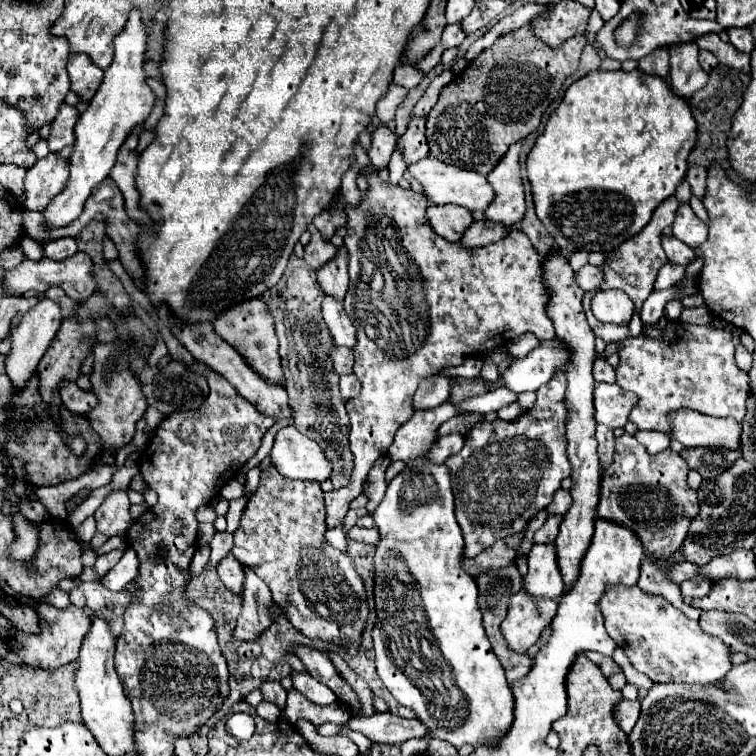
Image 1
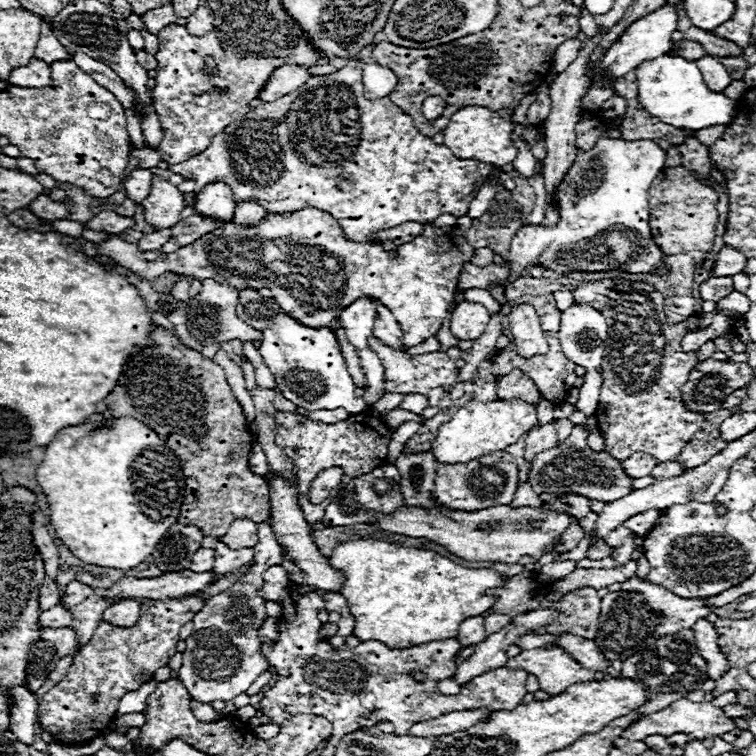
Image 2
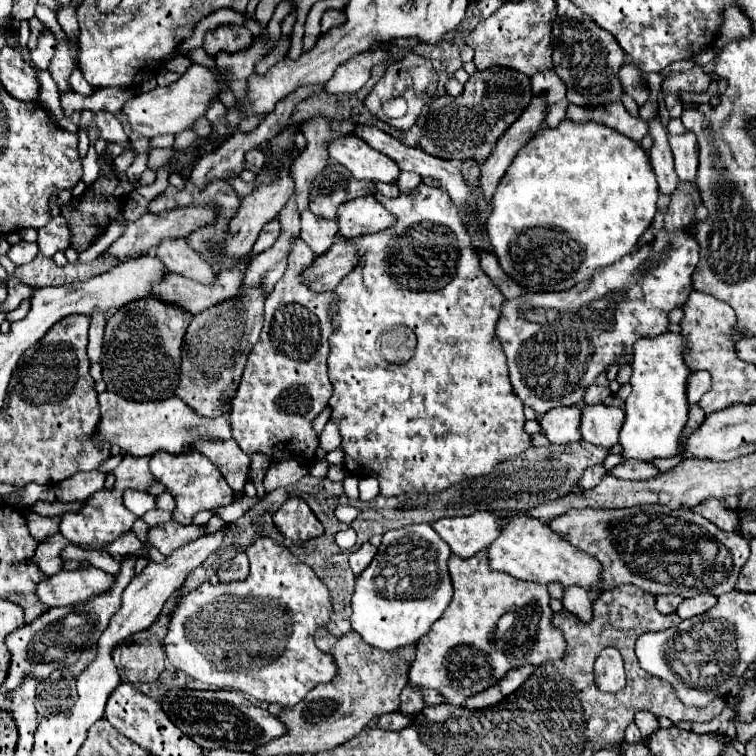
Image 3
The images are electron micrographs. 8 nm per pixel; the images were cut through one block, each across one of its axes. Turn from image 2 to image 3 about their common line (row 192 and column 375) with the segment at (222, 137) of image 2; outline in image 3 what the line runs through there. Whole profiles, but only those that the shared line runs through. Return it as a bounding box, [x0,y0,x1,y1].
[328,184,532,496]

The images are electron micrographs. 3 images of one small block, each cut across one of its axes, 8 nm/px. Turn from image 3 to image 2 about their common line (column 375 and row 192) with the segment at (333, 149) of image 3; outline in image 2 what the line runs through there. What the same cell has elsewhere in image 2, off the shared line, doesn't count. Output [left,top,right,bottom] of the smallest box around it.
[140,176,184,230]

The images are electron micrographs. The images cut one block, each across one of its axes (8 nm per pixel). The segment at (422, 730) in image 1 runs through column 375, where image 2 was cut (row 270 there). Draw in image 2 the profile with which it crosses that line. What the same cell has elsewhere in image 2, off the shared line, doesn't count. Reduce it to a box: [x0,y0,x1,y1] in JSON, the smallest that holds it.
[712,246,746,276]

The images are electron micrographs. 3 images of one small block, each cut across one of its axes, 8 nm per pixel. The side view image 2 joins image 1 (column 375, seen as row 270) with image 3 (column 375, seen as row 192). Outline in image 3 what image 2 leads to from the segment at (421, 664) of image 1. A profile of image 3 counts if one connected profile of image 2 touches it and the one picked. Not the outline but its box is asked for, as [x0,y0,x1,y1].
[352,524,452,650]

